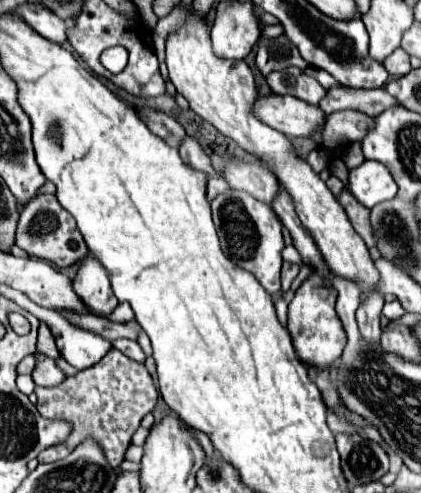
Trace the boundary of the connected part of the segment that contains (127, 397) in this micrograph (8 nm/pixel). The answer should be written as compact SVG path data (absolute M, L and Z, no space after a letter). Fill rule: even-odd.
M109 349L107 355L93 367L83 369L75 377L65 379L59 387L35 387L35 395L36 408L43 417L75 423L75 429L69 433L65 443L53 445L39 453L39 463L53 463L57 459L67 457L75 449L75 445L91 437L109 441L109 465L119 467L131 443L131 435L137 431L143 415L153 411L159 393L145 365L127 359L117 349Z

